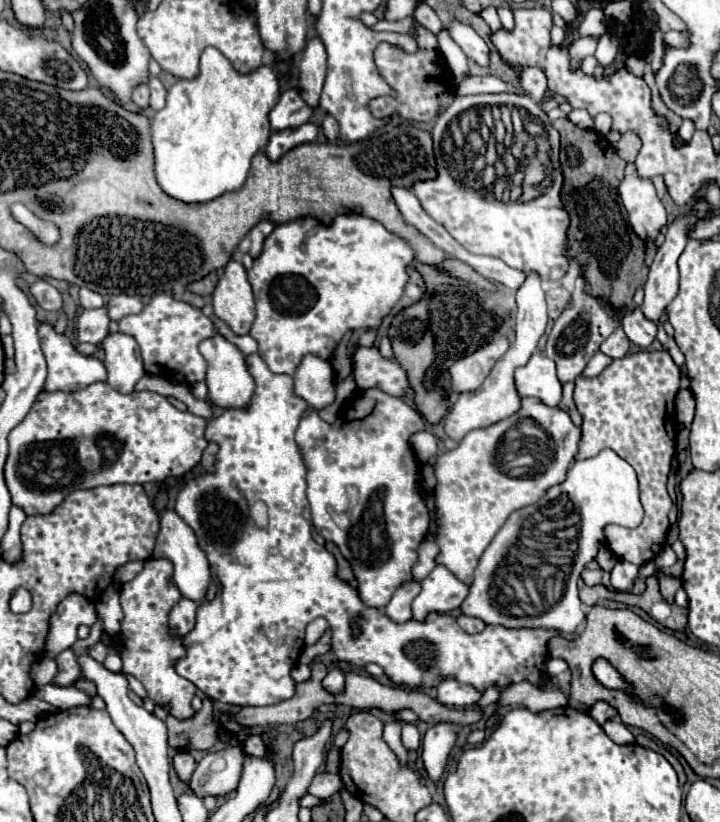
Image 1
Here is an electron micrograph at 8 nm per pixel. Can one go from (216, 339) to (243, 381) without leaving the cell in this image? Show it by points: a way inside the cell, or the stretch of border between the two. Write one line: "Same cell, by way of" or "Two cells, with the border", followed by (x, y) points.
Same cell, by way of (235, 364)

